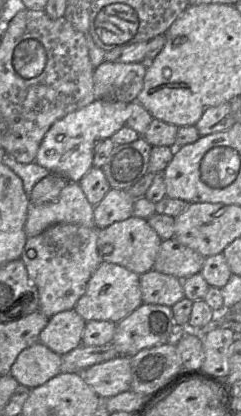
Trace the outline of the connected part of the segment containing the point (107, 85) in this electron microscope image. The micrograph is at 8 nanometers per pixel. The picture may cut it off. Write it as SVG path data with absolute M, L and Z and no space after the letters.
M104 61L94 69L93 89L96 99L131 103L143 89L145 63Z

